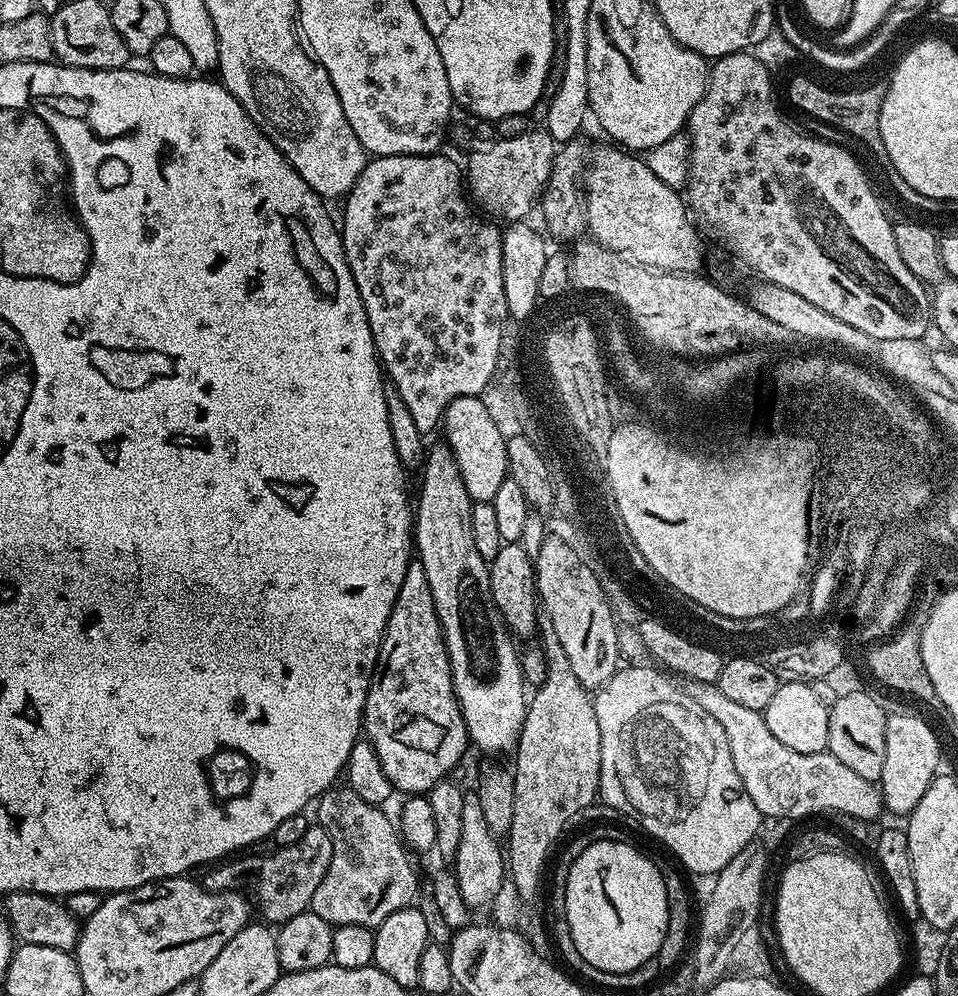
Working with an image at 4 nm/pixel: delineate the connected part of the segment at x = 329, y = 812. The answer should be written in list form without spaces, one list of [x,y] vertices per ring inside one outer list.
[[[333,786],[320,795],[315,808],[316,816],[320,819],[317,820],[319,827],[326,829],[330,834],[330,842],[334,842],[334,858],[330,858],[330,870],[326,870],[326,878],[322,878],[322,886],[314,890],[312,899],[310,910],[318,914],[318,918],[333,926],[366,926],[374,930],[386,922],[394,910],[407,908],[417,899],[418,872],[413,857],[400,839],[399,827],[394,823],[393,817],[391,820],[384,813],[383,807],[364,802],[350,787]]]

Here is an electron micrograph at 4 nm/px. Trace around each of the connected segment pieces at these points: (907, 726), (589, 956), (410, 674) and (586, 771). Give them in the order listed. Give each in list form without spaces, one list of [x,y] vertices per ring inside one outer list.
[[[896,712],[886,722],[886,758],[882,761],[882,774],[878,781],[885,809],[900,818],[918,806],[922,794],[930,790],[930,782],[936,779],[940,768],[940,740],[936,732],[920,716],[912,712]]]
[[[597,838],[570,866],[566,922],[578,954],[590,966],[610,974],[637,969],[658,954],[666,938],[668,899],[663,871],[630,845]]]
[[[419,562],[409,564],[406,570],[406,578],[402,578],[402,590],[398,590],[398,598],[394,598],[394,606],[390,610],[388,628],[384,632],[384,637],[380,643],[380,653],[376,659],[376,670],[372,674],[372,679],[368,686],[368,697],[364,703],[364,718],[362,721],[363,731],[367,739],[371,740],[378,758],[382,762],[382,768],[386,770],[386,778],[390,778],[393,789],[397,793],[403,794],[426,794],[438,781],[445,779],[448,772],[464,756],[464,751],[470,748],[466,722],[462,718],[462,710],[458,698],[454,694],[454,682],[452,681],[452,671],[450,670],[450,658],[446,650],[444,641],[444,631],[438,618],[438,610],[434,606],[434,594],[430,594],[430,582],[426,582],[426,570],[422,570]]]
[[[546,614],[537,617],[537,635],[540,636],[547,672],[546,678],[535,689],[529,699],[527,714],[524,715],[523,728],[519,742],[514,749],[516,760],[512,766],[515,778],[514,817],[511,818],[511,829],[506,837],[506,864],[510,881],[518,888],[518,894],[524,900],[534,897],[539,888],[541,891],[542,872],[546,870],[546,856],[565,828],[575,816],[579,817],[586,807],[595,803],[599,793],[601,774],[601,735],[598,729],[598,718],[594,712],[593,699],[589,689],[580,683],[574,672],[574,666],[566,655],[566,650],[559,641],[557,630]]]

